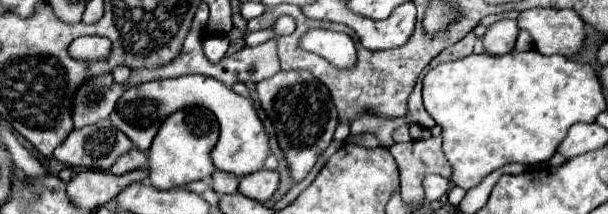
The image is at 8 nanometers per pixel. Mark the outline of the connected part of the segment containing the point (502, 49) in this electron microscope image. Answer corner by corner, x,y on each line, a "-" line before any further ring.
502,19
496,21
494,25
488,27
488,33
484,35
484,47
486,53
492,55
506,55
514,49
518,37
518,25
512,19

